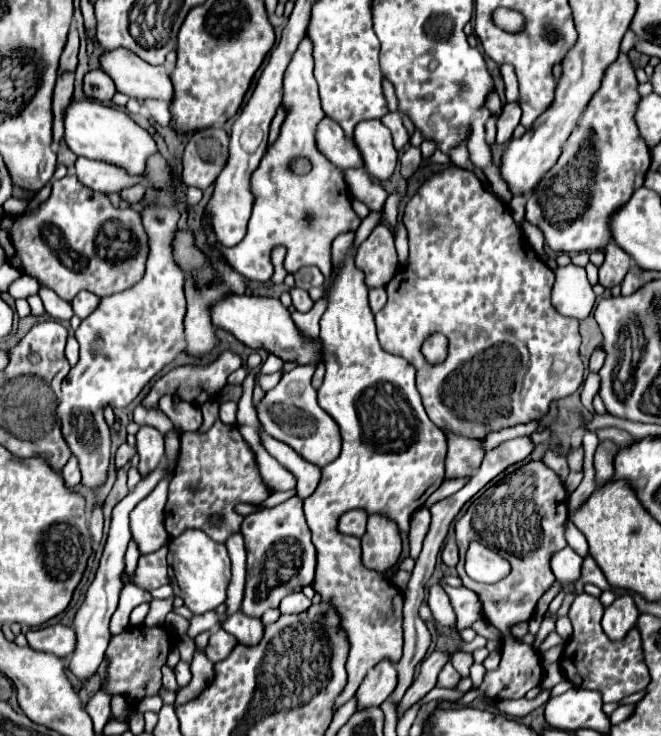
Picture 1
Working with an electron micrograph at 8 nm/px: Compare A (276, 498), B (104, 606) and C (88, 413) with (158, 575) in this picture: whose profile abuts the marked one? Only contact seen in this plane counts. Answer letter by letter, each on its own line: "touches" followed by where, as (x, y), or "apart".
A: apart
B: touches (121, 578)
C: apart

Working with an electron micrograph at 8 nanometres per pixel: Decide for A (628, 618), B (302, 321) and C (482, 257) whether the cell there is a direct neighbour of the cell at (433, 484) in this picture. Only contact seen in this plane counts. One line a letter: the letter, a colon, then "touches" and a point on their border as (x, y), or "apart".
A: apart
B: touches (321, 315)
C: touches (414, 376)

